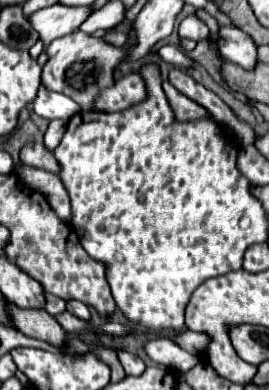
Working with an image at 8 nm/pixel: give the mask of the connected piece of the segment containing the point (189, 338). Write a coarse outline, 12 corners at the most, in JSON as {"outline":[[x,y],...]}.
{"outline":[[180,331],[172,339],[182,349],[198,355],[206,349],[206,337]]}

